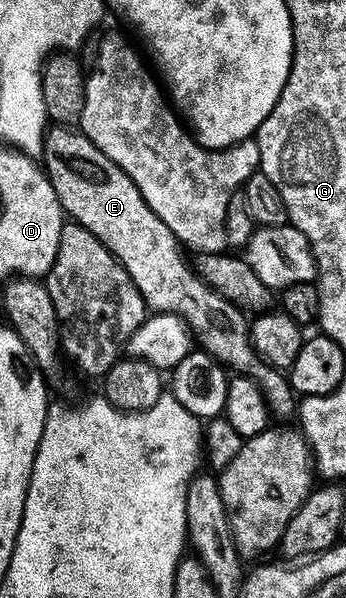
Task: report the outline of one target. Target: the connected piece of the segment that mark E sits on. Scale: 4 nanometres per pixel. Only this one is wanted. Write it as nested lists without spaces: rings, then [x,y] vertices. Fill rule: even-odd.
[[[60,126],[50,127],[45,133],[43,167],[66,217],[80,224],[91,234],[95,234],[95,238],[99,238],[99,242],[103,242],[103,246],[107,246],[107,250],[113,252],[114,258],[125,267],[127,274],[131,274],[131,282],[139,286],[139,294],[143,294],[145,307],[150,313],[180,316],[189,325],[204,351],[215,357],[226,369],[254,380],[265,396],[265,403],[268,404],[274,421],[289,422],[292,416],[294,419],[298,415],[299,397],[294,392],[293,385],[289,383],[288,375],[282,369],[272,368],[270,364],[266,364],[261,355],[253,349],[251,324],[246,313],[234,306],[231,301],[224,300],[220,293],[197,273],[196,267],[185,261],[185,256],[181,253],[182,241],[174,229],[173,232],[169,229],[170,221],[159,218],[159,214],[155,214],[155,210],[147,206],[139,186],[131,182],[131,178],[123,169],[115,166],[115,162],[111,162],[111,158],[107,158],[107,154],[103,154],[103,150],[95,146],[95,142],[87,139],[84,132]]]

